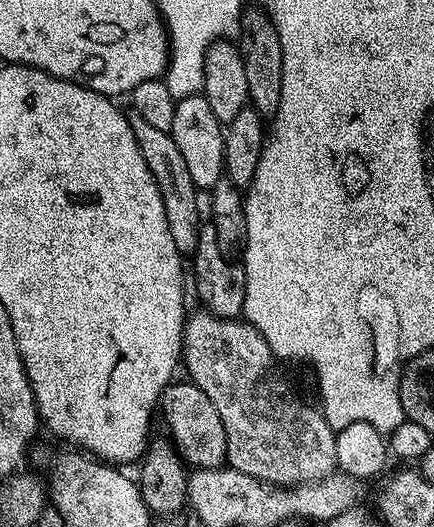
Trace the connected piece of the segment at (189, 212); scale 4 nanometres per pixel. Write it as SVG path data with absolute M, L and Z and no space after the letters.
M129 113L132 134L136 134L136 146L140 146L140 154L144 154L144 162L148 162L148 170L152 170L152 178L156 178L156 186L160 190L160 198L164 198L164 214L168 217L168 230L172 234L172 242L176 242L176 250L183 254L192 254L198 241L198 196L199 189L194 187L192 174L188 174L188 166L180 154L176 142L169 132L152 126L140 114Z

